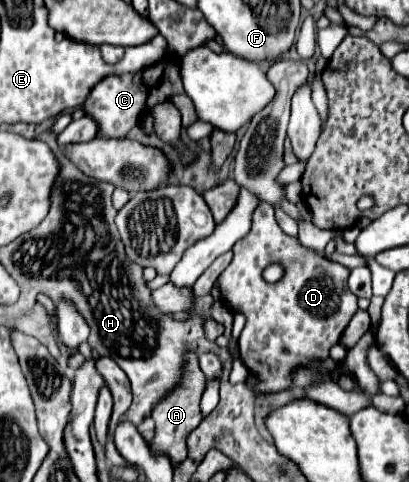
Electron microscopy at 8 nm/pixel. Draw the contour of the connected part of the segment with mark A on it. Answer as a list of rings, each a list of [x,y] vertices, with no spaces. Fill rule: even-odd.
[[[186,351],[184,353],[184,367],[182,367],[182,371],[184,373],[182,373],[180,381],[174,385],[174,389],[168,395],[164,395],[152,407],[152,419],[156,423],[156,435],[154,435],[154,441],[152,441],[152,449],[158,451],[158,453],[170,455],[172,463],[182,463],[188,457],[186,448],[187,437],[202,420],[202,415],[198,411],[198,403],[200,403],[202,387],[204,387],[206,379],[202,379],[202,371],[198,367],[198,355],[194,351]]]

